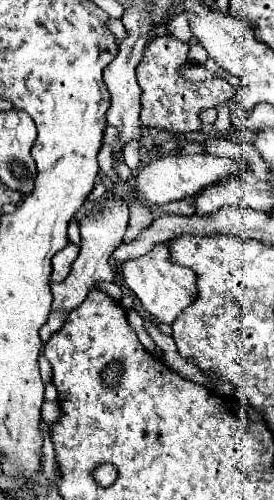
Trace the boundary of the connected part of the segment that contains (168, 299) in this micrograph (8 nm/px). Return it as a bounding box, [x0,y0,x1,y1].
[122,243,196,323]

